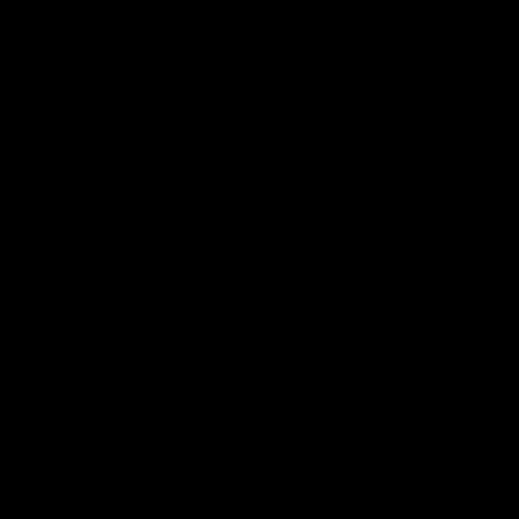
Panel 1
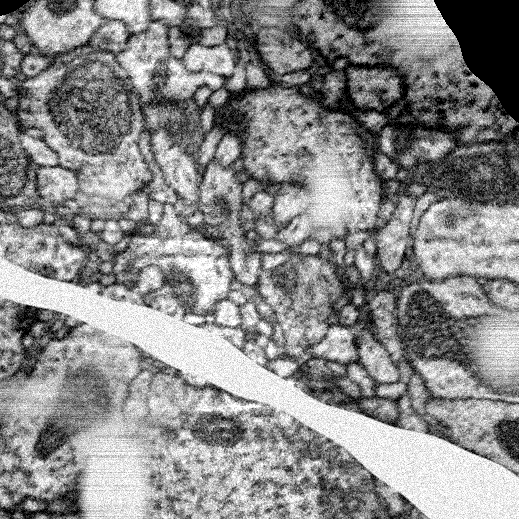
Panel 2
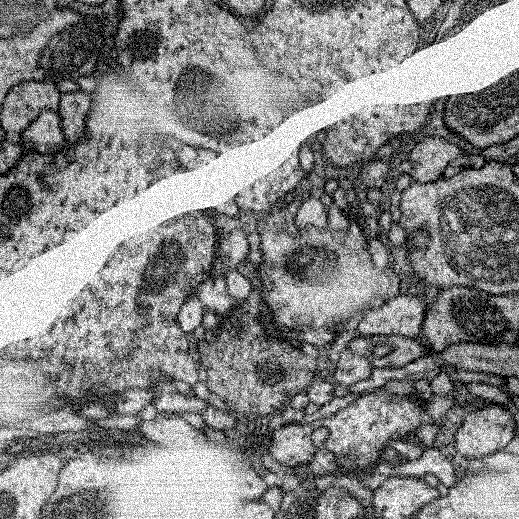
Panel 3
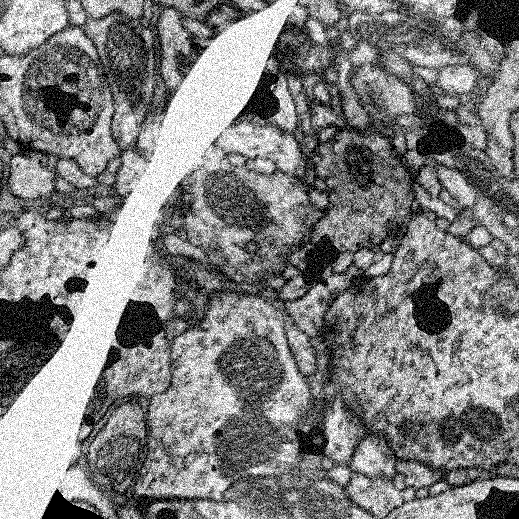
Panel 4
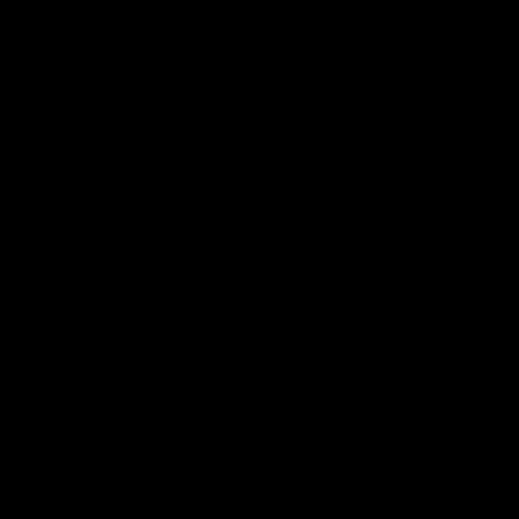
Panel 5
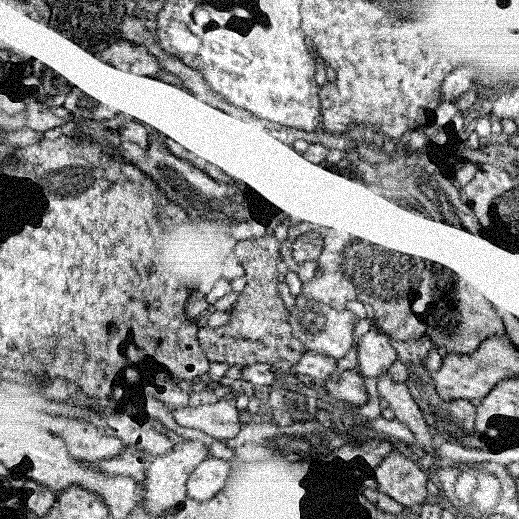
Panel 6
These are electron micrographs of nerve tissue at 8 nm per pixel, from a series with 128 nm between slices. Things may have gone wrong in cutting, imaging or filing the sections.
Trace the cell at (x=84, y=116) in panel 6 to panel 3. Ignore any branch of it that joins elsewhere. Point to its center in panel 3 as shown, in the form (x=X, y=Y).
(x=22, y=105)

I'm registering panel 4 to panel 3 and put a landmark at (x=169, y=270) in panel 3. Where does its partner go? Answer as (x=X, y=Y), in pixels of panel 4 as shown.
(x=373, y=307)

